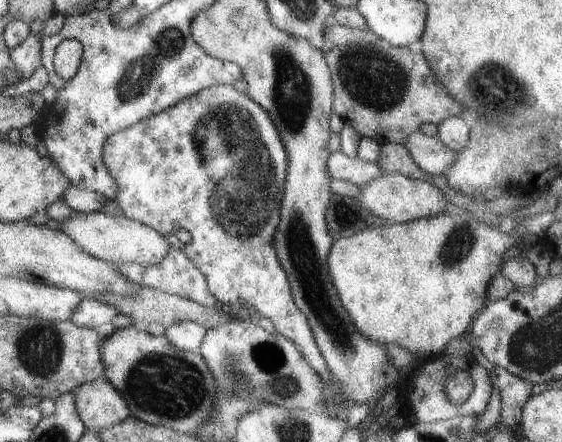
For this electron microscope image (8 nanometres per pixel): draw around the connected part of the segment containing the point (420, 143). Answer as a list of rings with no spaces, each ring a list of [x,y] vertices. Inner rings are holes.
[[[414,131],[406,137],[404,147],[410,159],[430,178],[442,175],[442,171],[452,165],[456,151],[444,147],[436,137],[427,137],[420,131]]]

